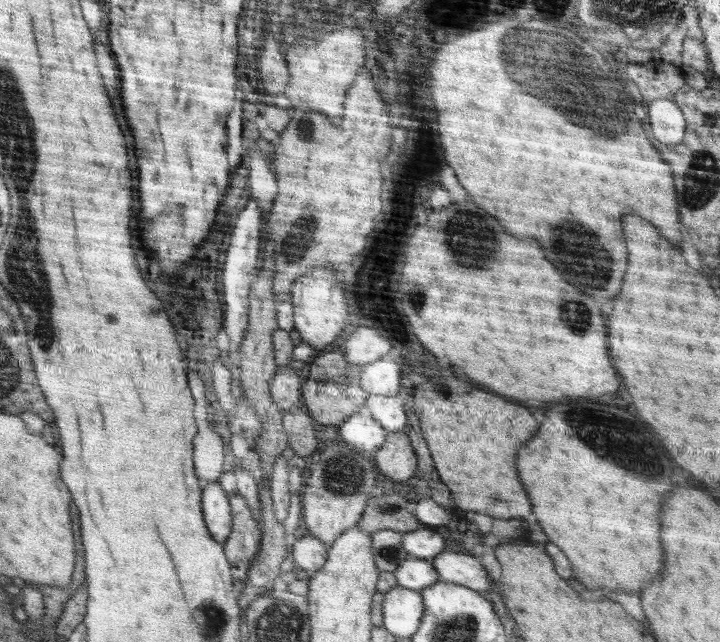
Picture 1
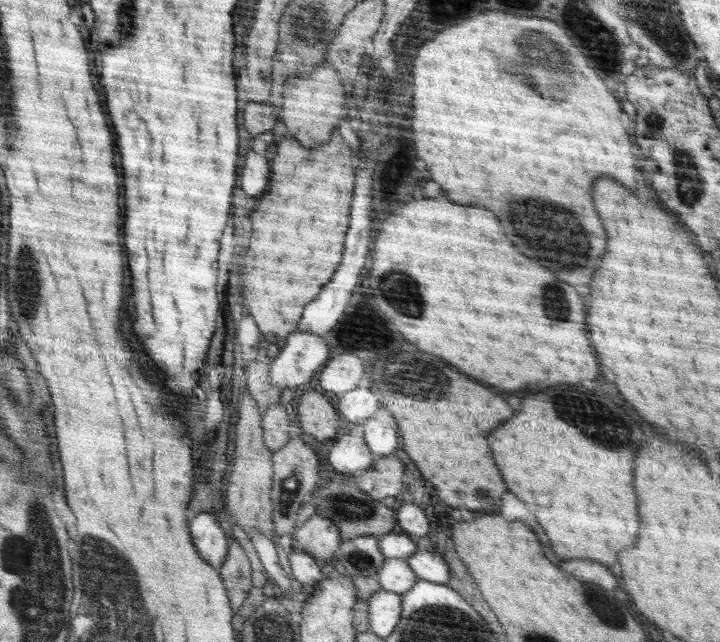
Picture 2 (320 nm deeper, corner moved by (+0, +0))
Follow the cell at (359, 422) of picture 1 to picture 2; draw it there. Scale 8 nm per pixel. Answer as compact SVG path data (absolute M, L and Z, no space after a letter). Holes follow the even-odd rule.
M344 434L334 442L328 462L334 470L343 473L359 474L376 460L366 440L362 437Z

